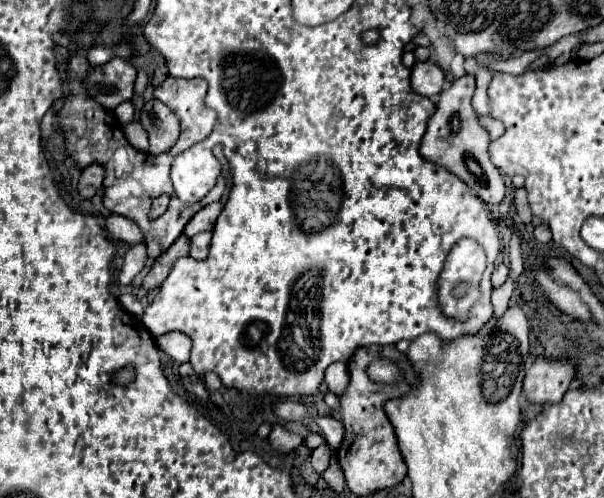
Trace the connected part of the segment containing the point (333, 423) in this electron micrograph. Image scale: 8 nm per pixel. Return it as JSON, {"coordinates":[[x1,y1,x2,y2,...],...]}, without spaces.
{"coordinates":[[317,417,315,421,321,427,321,435,325,437,325,441,333,449,337,449,341,445,341,441,343,441,343,423,333,419,333,417]]}

